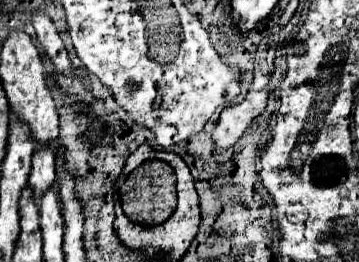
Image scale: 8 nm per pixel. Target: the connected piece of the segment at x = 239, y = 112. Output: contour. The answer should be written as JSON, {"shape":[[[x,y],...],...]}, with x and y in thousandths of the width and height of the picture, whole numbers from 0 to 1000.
{"shape":[[[710,286],[710,309],[666,401],[627,408],[616,424],[610,469],[593,508],[593,538],[604,576],[627,576],[655,553],[655,538],[677,515],[677,500],[699,477],[699,462],[738,416],[744,401],[744,302],[749,286]]]}

